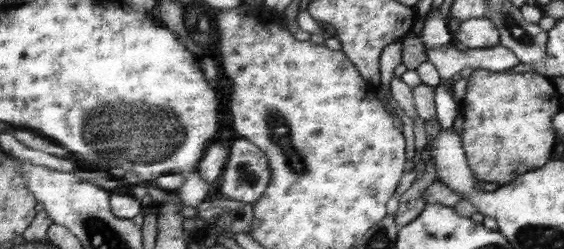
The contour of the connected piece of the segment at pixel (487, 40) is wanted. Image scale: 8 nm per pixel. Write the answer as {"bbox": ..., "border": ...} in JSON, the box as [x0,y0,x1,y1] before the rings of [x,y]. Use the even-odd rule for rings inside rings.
{"bbox":[454,17,500,50],"border":[[[486,17],[470,18],[460,22],[454,41],[474,50],[491,48],[500,43],[499,28]]]}

